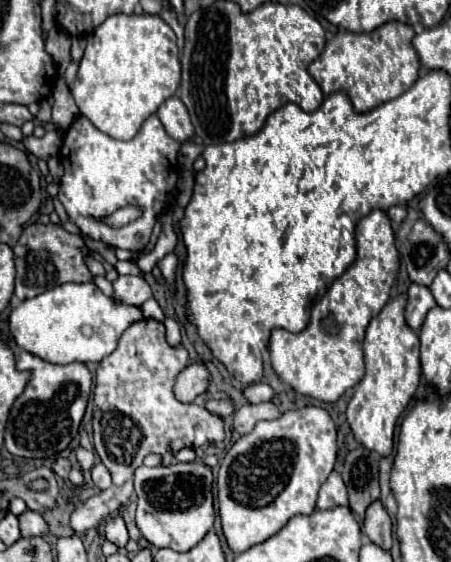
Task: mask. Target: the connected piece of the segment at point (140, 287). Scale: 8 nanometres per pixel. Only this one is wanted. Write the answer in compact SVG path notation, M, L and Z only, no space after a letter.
M121 275L113 281L113 299L117 303L139 307L151 297L151 287L141 275Z

